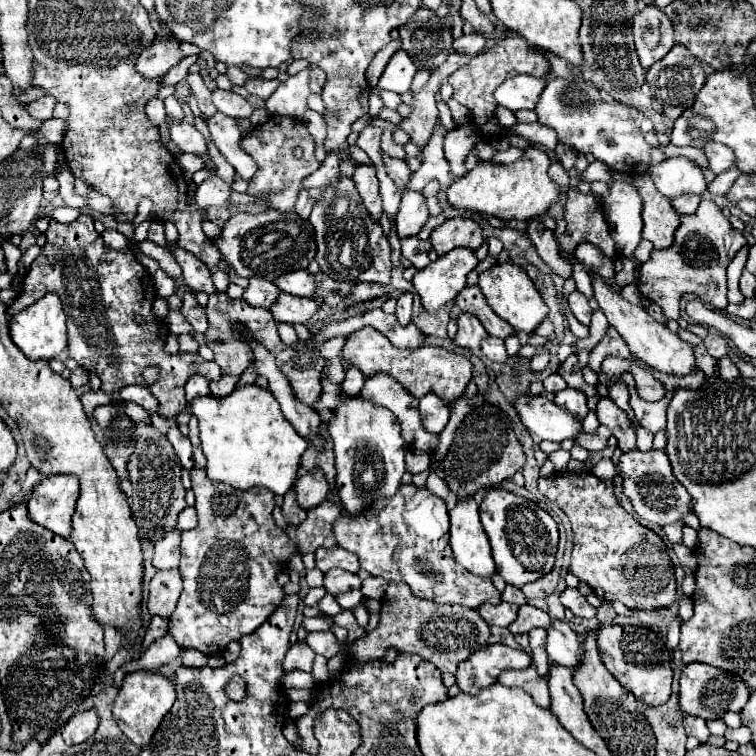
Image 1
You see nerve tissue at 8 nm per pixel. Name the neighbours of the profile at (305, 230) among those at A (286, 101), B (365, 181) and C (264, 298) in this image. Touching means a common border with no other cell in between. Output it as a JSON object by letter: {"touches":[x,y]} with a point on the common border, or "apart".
{"A":"apart","B":"apart","C":{"touches":[262,277]}}

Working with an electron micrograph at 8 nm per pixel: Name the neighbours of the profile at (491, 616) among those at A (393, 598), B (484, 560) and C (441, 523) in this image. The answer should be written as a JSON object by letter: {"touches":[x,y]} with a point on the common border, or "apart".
{"A":{"touches":[482,618]},"B":"apart","C":{"touches":[490,603]}}

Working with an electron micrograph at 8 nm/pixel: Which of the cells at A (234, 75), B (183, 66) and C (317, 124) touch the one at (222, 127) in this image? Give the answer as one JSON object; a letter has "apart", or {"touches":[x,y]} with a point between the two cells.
{"A":"apart","B":"apart","C":"apart"}

